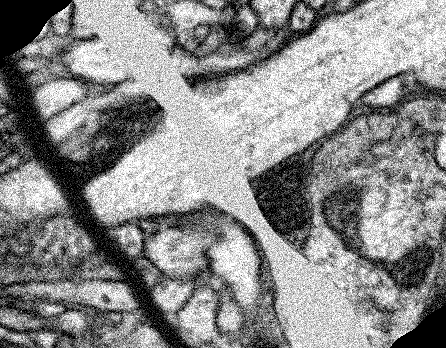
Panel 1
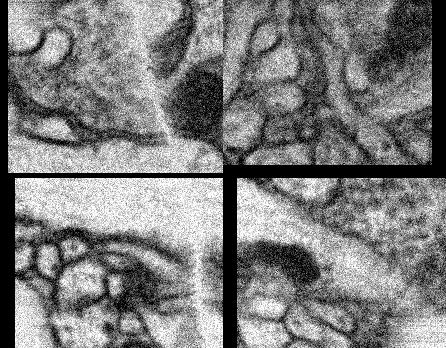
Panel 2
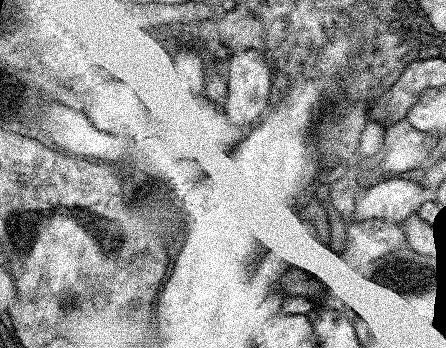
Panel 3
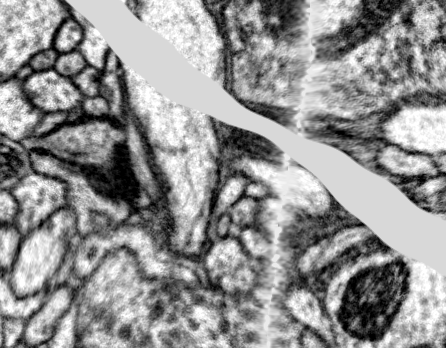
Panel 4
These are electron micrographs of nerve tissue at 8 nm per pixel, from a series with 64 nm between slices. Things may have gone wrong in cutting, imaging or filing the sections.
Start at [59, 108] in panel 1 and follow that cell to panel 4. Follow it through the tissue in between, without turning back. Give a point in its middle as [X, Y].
[39, 329]

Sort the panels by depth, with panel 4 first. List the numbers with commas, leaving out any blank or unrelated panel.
4, 3, 2, 1

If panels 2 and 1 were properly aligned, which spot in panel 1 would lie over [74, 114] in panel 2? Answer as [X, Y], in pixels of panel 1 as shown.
[386, 115]

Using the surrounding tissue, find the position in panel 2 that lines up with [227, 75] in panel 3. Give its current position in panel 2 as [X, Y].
[285, 142]

